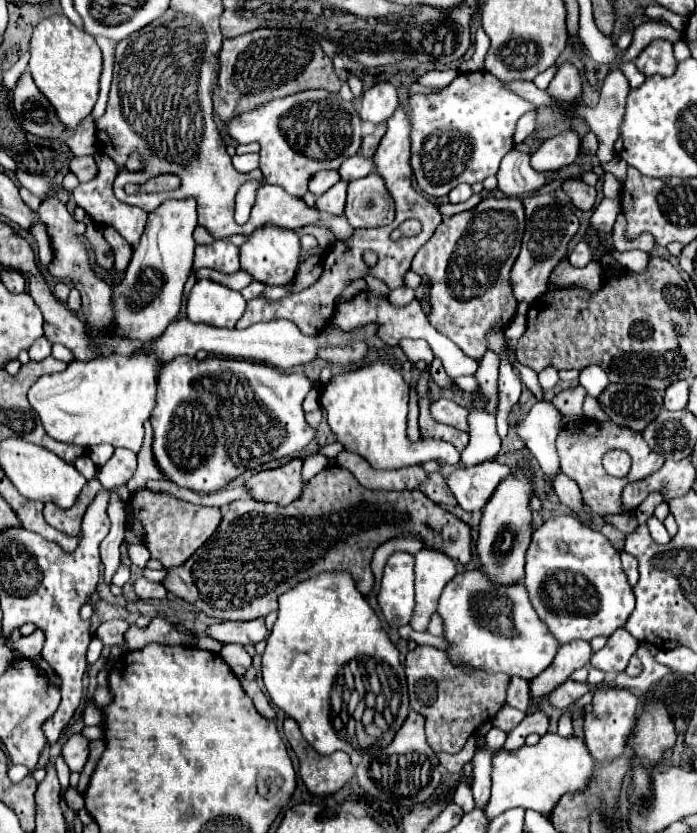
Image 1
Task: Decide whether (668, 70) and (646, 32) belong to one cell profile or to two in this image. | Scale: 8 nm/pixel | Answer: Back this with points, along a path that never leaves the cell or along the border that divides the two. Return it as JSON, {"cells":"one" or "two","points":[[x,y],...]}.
{"cells":"two","points":[[635,62],[635,59],[639,57],[643,49],[655,39],[667,39],[667,41],[671,41],[674,44]]}

